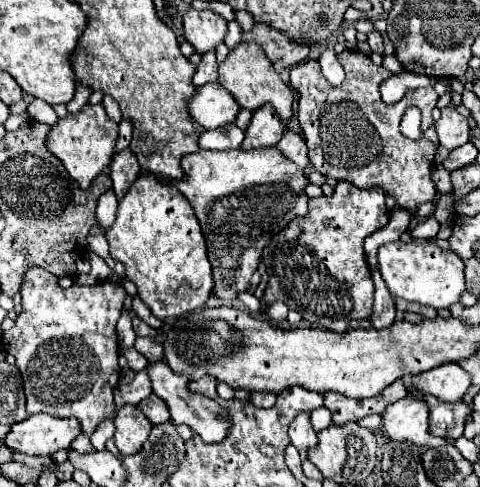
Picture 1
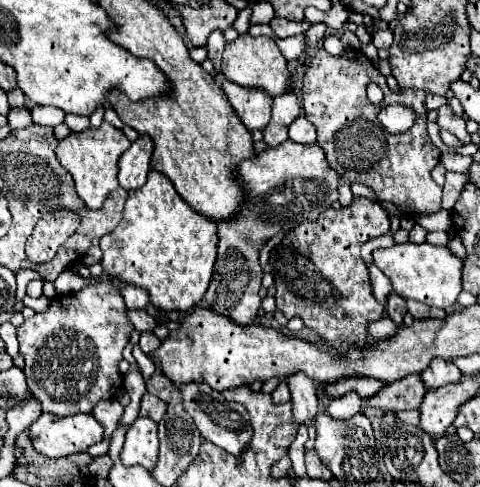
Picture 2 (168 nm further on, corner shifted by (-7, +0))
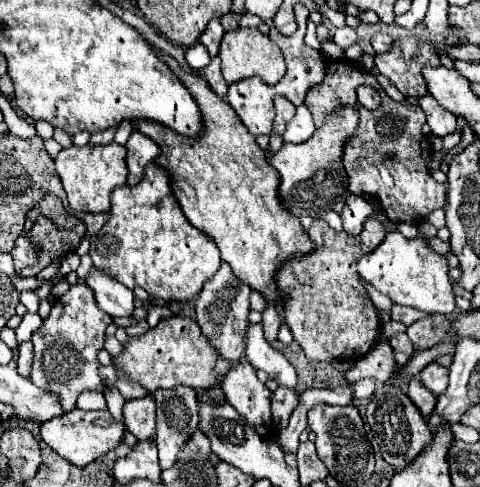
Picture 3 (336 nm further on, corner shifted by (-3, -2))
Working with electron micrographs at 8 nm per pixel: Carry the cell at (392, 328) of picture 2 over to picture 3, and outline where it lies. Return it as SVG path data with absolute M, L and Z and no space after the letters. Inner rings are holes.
M406 333L394 335L394 337L390 339L390 345L392 345L392 349L394 349L394 355L396 355L398 365L404 365L404 363L408 363L408 361L412 359L412 355L414 355L414 345L412 345L412 341L408 339Z

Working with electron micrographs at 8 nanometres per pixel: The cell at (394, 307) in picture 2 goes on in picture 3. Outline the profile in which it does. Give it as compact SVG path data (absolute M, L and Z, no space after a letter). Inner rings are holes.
M394 305L392 307L392 319L400 321L404 325L412 325L414 321L424 319L424 317L426 315L422 311L416 311L416 309L410 309L410 307L402 307L402 305Z

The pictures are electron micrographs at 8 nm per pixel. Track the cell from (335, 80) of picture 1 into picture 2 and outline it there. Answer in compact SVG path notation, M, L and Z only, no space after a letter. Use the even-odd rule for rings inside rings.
M328 35L324 39L324 49L330 53L330 55L340 55L344 51L344 45L342 41L336 37L336 35Z

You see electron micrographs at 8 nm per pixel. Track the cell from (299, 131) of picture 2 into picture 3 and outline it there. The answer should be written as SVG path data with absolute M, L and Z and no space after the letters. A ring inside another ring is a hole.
M300 105L282 137L284 137L286 143L304 143L312 137L314 131L316 131L316 127L314 127L314 121L312 121L312 113L308 111L308 107Z

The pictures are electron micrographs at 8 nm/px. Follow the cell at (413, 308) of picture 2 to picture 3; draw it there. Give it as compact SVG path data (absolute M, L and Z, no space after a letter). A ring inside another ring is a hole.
M430 315L408 327L408 337L418 349L430 349L450 335L450 319L444 315Z

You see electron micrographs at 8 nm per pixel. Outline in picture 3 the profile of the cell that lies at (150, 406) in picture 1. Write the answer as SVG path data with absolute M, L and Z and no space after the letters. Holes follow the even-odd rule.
M152 395L132 399L124 403L124 425L140 441L148 441L154 435L156 427L156 403Z

